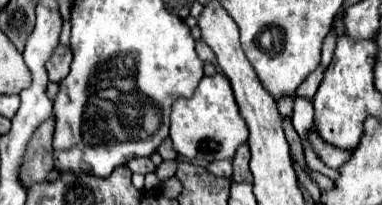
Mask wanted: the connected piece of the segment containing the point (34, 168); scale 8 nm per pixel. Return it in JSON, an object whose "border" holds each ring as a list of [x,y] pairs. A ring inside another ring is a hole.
{"border":[[[54,117],[46,119],[32,135],[26,145],[26,153],[20,165],[20,181],[22,185],[32,187],[52,177],[54,157],[52,157],[52,133],[54,133]]]}

